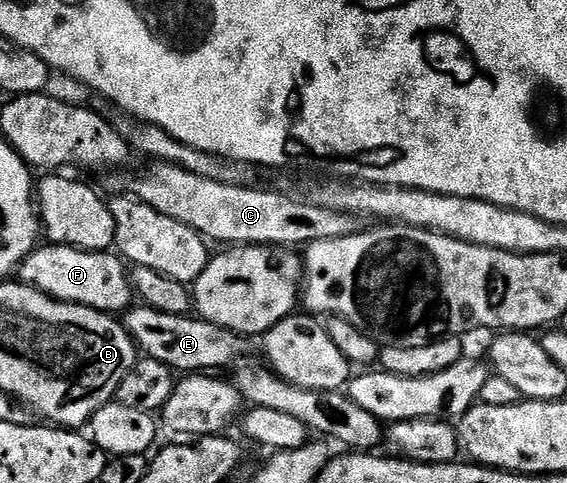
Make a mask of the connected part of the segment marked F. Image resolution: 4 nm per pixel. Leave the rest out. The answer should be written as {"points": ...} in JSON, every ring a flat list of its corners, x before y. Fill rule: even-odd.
{"points":[[39,245,19,264,17,279,27,287,35,287,61,303,76,303,98,311,123,313,133,303,128,264,111,251,82,251,76,247]]}

